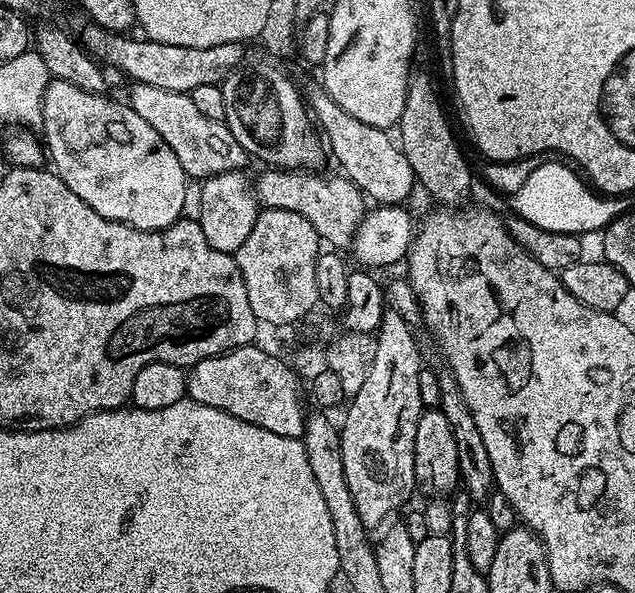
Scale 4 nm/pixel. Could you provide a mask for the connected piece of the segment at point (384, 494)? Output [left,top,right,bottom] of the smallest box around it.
[340,308,424,531]

